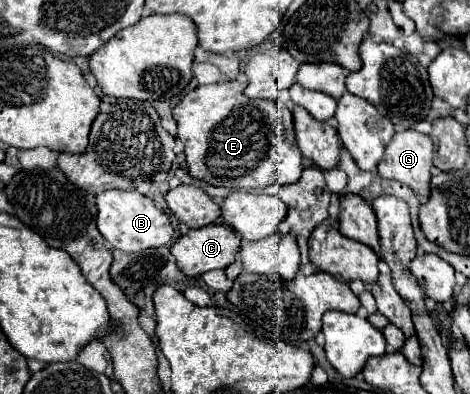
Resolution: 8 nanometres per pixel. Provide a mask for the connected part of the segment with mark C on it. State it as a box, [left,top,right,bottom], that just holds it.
[172,223,240,277]

